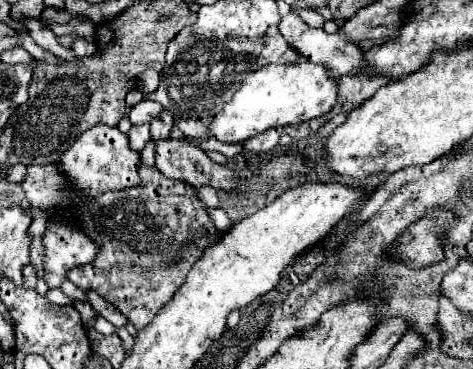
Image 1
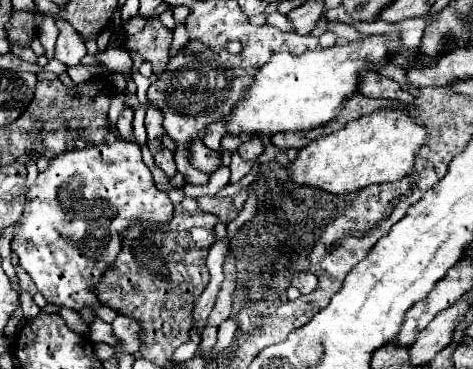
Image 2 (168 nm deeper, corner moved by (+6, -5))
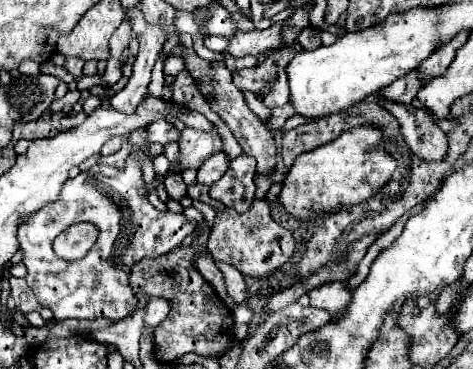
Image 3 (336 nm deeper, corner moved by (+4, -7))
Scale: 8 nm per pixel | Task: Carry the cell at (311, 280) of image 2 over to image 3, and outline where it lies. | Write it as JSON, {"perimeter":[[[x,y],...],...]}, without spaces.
{"perimeter":[[[323,283],[321,287],[311,289],[309,293],[311,305],[331,311],[331,315],[339,315],[343,307],[347,307],[347,299],[351,299],[351,293],[345,289],[343,283]]]}

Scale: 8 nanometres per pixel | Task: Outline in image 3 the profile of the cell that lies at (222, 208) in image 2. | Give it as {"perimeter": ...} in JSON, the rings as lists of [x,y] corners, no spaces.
{"perimeter":[[[255,199],[251,209],[245,211],[245,213],[237,213],[231,207],[225,207],[215,215],[207,249],[213,255],[213,259],[231,263],[243,275],[263,277],[269,271],[281,267],[291,257],[291,253],[295,249],[295,241],[293,241],[293,235],[287,229],[283,229],[281,225],[277,225],[271,219],[267,201]]]}

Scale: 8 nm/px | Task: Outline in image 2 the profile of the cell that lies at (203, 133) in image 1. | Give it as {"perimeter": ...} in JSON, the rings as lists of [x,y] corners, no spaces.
{"perimeter":[[[195,139],[191,145],[191,165],[199,171],[211,175],[221,167],[221,155],[209,147],[203,145],[201,139]]]}

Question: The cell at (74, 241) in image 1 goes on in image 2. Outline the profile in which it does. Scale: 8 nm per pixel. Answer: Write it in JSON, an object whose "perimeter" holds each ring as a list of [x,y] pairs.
{"perimeter":[[[115,141],[111,145],[95,145],[95,147],[87,147],[83,151],[71,151],[71,153],[63,153],[57,159],[53,159],[51,167],[43,173],[39,173],[37,181],[29,187],[27,191],[27,203],[25,203],[25,211],[23,217],[19,221],[19,225],[13,231],[13,239],[11,239],[11,249],[19,255],[19,265],[29,273],[33,285],[39,289],[39,293],[43,293],[43,297],[47,299],[47,303],[59,305],[59,307],[67,307],[73,311],[81,311],[83,307],[97,307],[101,305],[101,301],[97,299],[97,283],[101,281],[101,277],[105,275],[107,269],[113,267],[119,251],[121,251],[121,243],[123,243],[123,231],[129,229],[135,223],[141,221],[149,221],[149,223],[169,223],[173,219],[173,203],[169,201],[169,195],[165,191],[159,191],[153,183],[151,171],[147,169],[147,165],[141,159],[141,149],[135,143],[129,141]]]}

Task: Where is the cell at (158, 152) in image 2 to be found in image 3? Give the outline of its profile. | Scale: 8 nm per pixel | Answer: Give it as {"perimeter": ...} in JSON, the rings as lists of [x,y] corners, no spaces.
{"perimeter":[[[169,173],[169,175],[167,175],[167,179],[165,179],[163,183],[165,183],[167,195],[169,195],[171,199],[179,201],[179,199],[185,195],[185,189],[187,189],[187,185],[183,183],[183,179],[181,179],[181,173]]]}

